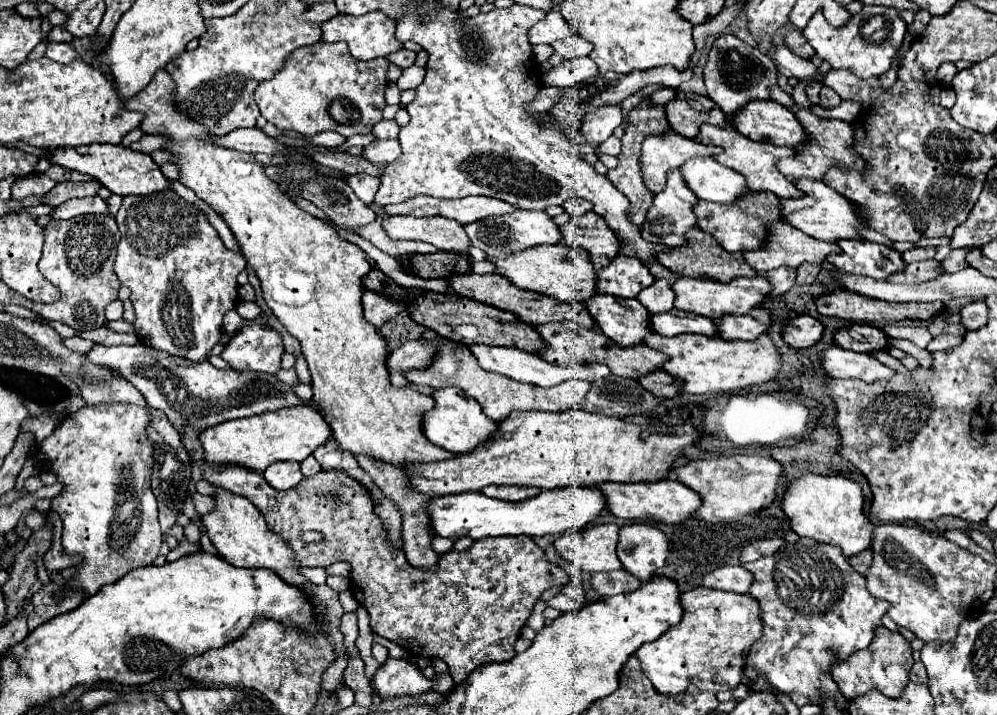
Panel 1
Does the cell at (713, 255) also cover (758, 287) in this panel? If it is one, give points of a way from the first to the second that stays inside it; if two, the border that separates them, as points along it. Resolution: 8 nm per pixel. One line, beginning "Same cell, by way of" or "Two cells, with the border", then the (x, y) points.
Two cells, with the border (677, 277), (701, 277), (712, 281), (725, 283), (730, 282), (731, 280), (733, 280), (733, 278), (736, 277), (754, 278), (758, 275)

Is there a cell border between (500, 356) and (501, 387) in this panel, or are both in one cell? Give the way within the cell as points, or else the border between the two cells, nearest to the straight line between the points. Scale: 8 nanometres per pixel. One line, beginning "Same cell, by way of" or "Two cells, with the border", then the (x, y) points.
Two cells, with the border (469, 348), (474, 357), (479, 361), (481, 368), (505, 375), (513, 380), (517, 380), (517, 382), (541, 386)

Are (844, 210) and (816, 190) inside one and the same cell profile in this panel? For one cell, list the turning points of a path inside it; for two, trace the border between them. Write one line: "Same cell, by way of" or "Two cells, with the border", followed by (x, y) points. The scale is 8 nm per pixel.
Same cell, by way of (828, 201)

